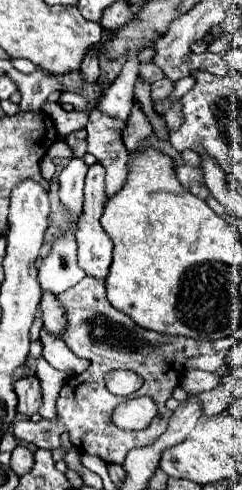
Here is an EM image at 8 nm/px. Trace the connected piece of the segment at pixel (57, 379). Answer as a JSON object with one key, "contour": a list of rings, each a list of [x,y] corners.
{"contour":[[[45,358],[39,360],[27,360],[25,366],[31,366],[37,370],[37,376],[41,380],[41,388],[43,388],[43,406],[39,410],[41,418],[45,420],[57,420],[57,410],[55,410],[55,402],[57,402],[57,394],[61,390],[61,386],[67,382],[67,374],[61,370],[55,370]]]}

